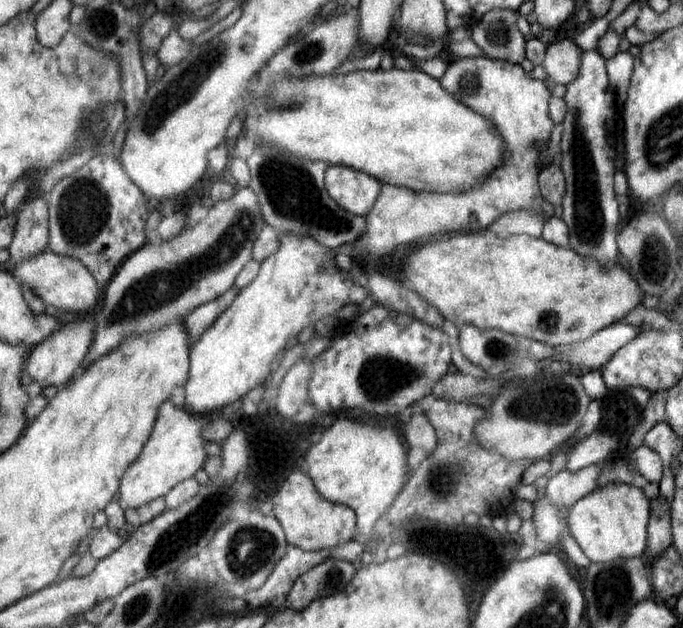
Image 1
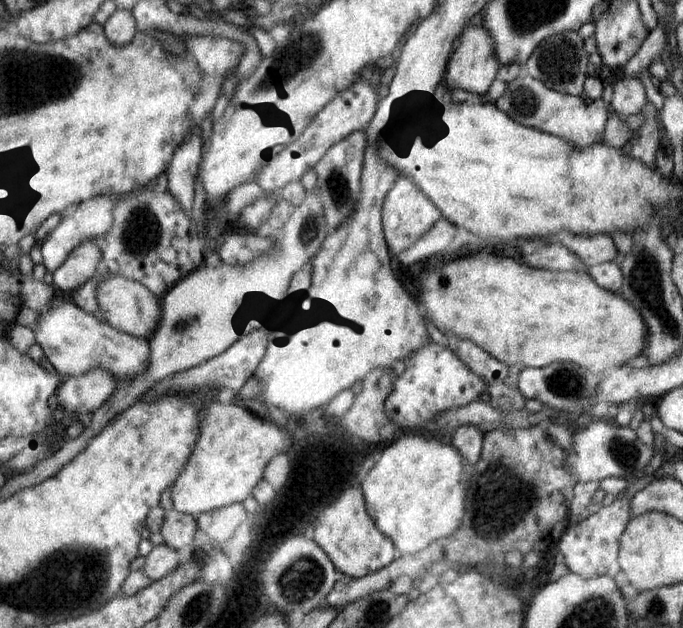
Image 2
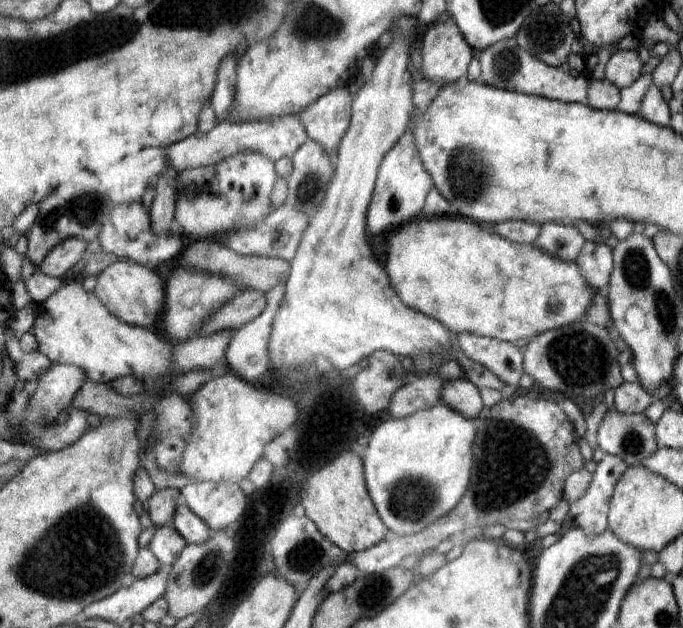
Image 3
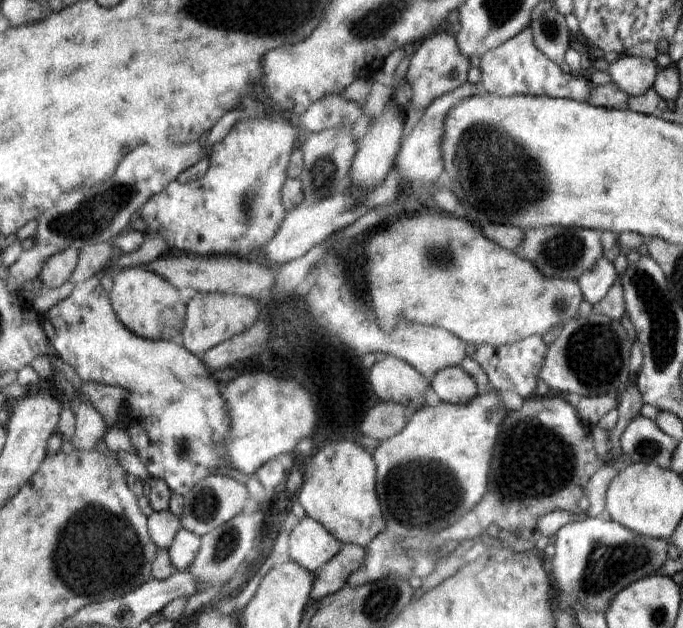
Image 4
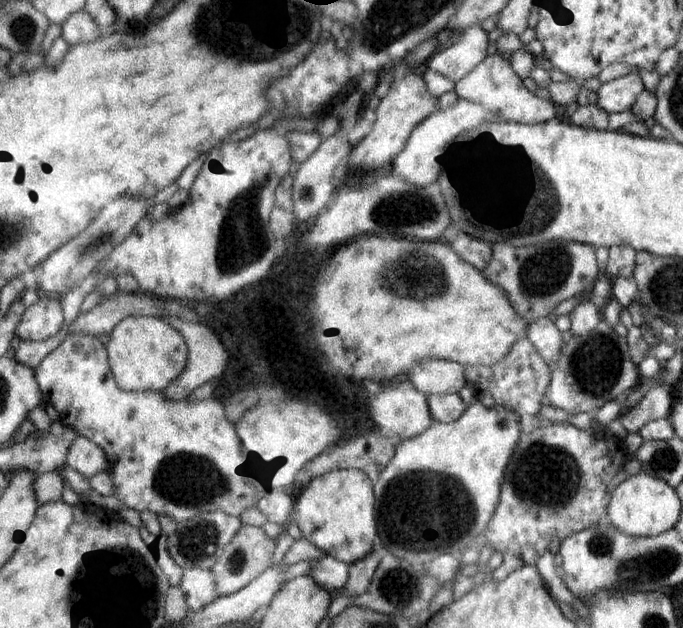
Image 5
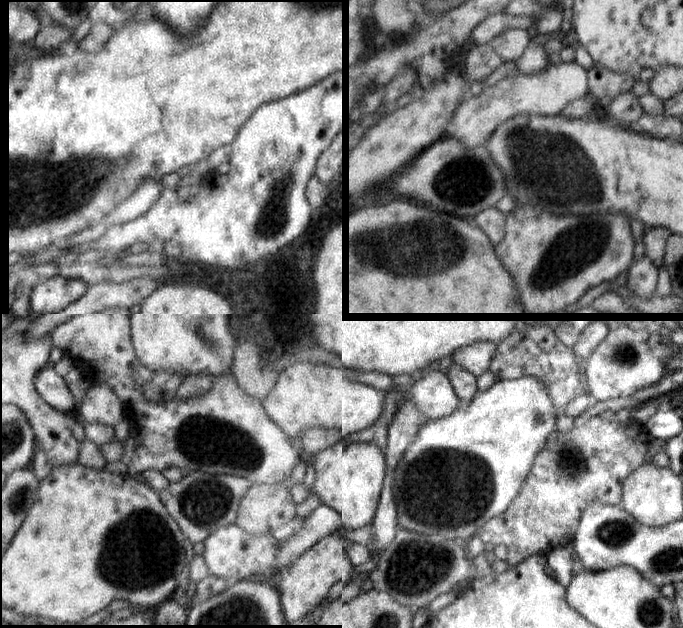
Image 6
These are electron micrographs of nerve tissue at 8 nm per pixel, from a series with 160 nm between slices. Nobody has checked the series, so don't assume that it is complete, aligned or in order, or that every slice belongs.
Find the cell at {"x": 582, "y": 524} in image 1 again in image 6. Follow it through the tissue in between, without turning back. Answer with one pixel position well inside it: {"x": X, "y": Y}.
{"x": 655, "y": 497}

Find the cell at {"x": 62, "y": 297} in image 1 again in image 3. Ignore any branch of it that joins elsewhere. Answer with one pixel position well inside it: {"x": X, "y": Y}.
{"x": 132, "y": 291}

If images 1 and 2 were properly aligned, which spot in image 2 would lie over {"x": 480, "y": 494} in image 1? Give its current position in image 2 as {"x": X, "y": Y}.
{"x": 518, "y": 524}

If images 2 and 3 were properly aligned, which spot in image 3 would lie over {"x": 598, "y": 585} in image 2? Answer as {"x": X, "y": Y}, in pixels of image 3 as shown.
{"x": 588, "y": 554}

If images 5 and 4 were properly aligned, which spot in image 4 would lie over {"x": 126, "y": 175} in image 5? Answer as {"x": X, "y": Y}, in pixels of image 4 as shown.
{"x": 150, "y": 137}

